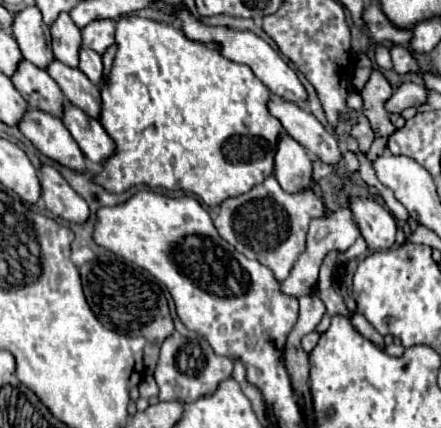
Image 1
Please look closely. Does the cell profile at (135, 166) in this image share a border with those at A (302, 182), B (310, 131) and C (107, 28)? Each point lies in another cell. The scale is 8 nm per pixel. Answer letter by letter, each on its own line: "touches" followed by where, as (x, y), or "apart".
A: touches (274, 153)
B: touches (273, 114)
C: touches (113, 40)

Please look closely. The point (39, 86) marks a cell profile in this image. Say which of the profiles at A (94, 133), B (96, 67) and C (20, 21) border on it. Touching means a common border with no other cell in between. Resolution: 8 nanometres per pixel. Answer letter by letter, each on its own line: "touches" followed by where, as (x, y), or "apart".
A: touches (63, 110)
B: apart
C: touches (35, 65)

